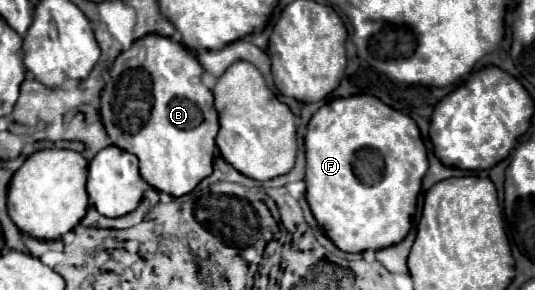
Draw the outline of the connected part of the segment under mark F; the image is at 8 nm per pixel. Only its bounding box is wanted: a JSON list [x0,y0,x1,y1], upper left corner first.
[306,95,429,253]

